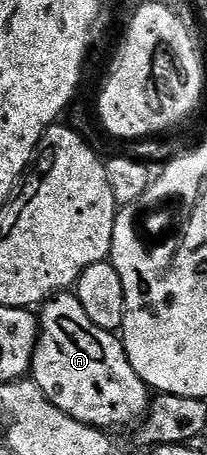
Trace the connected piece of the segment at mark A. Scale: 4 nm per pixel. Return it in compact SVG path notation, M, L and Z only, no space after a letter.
M74 293L56 294L38 311L39 337L31 354L30 377L54 406L70 418L100 428L138 423L149 409L149 388L133 372L122 341L89 320Z

